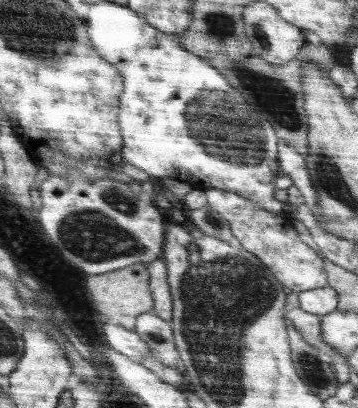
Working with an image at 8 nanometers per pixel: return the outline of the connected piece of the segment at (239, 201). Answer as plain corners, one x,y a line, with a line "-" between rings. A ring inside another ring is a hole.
207,188
204,192
208,206
217,211
219,216
229,223
236,242
269,266
276,277
284,282
285,287
293,292
301,293
328,285
323,260
315,254
315,250
299,238
299,233
291,224
288,215
279,217
275,213
269,213
234,191

